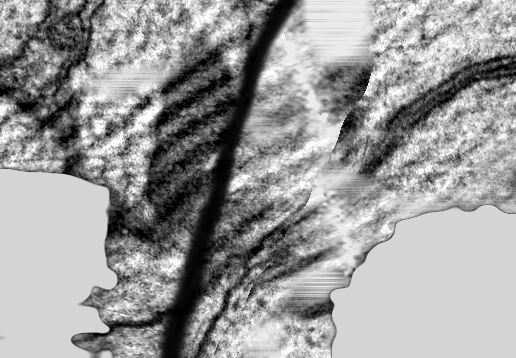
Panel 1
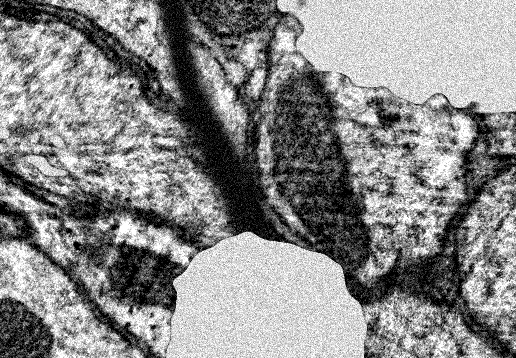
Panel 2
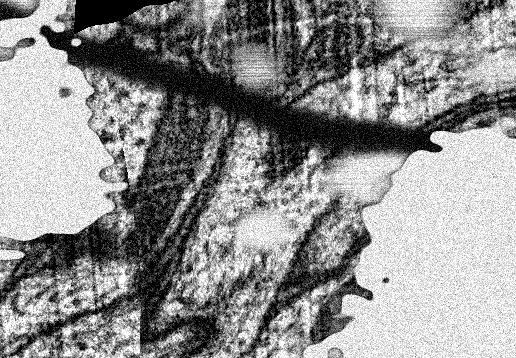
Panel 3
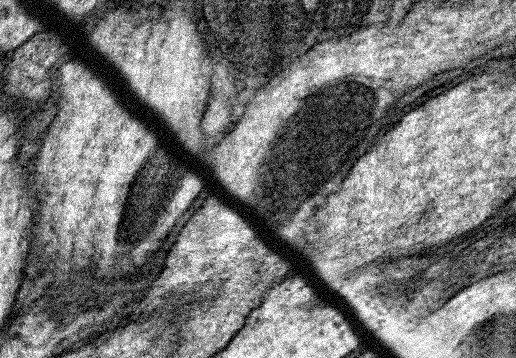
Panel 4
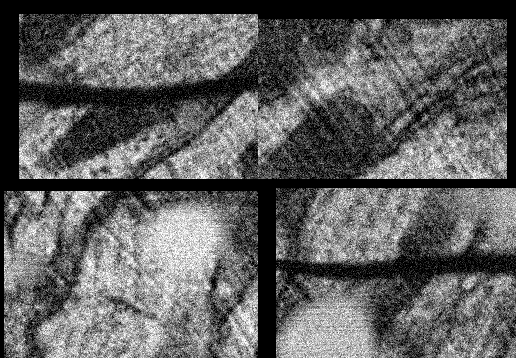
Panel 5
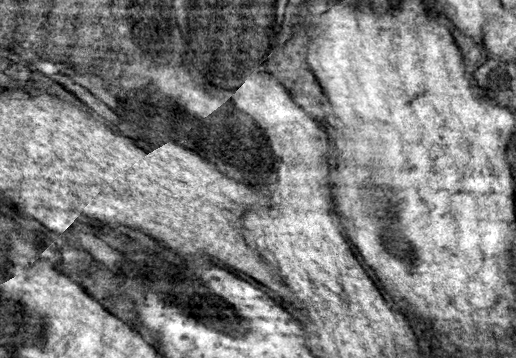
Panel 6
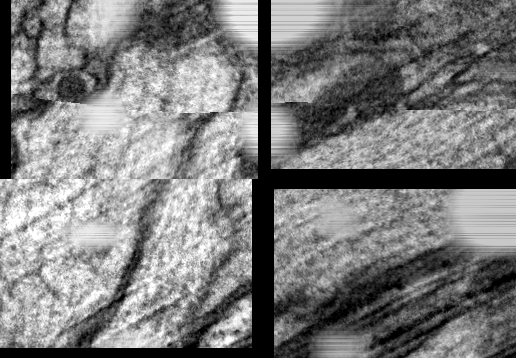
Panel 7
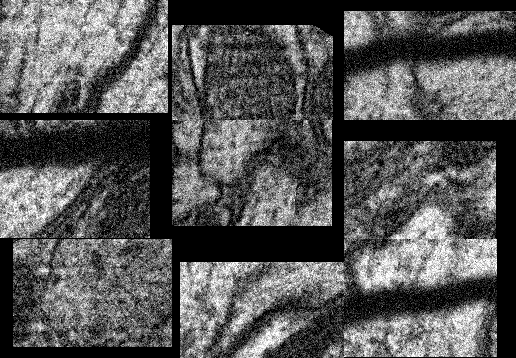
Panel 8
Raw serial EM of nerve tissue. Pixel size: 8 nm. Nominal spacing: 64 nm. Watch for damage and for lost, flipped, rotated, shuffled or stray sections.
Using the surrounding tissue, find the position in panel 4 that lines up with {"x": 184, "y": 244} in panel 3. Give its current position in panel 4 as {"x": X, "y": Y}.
{"x": 178, "y": 240}

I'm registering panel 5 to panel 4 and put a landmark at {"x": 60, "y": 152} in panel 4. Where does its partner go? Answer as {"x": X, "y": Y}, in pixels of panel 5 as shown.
{"x": 328, "y": 214}

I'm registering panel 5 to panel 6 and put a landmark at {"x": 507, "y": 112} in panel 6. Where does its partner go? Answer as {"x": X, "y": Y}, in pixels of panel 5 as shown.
{"x": 38, "y": 326}

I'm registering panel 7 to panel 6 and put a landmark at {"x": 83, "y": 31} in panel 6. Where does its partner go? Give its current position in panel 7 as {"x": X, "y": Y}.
{"x": 444, "y": 6}

